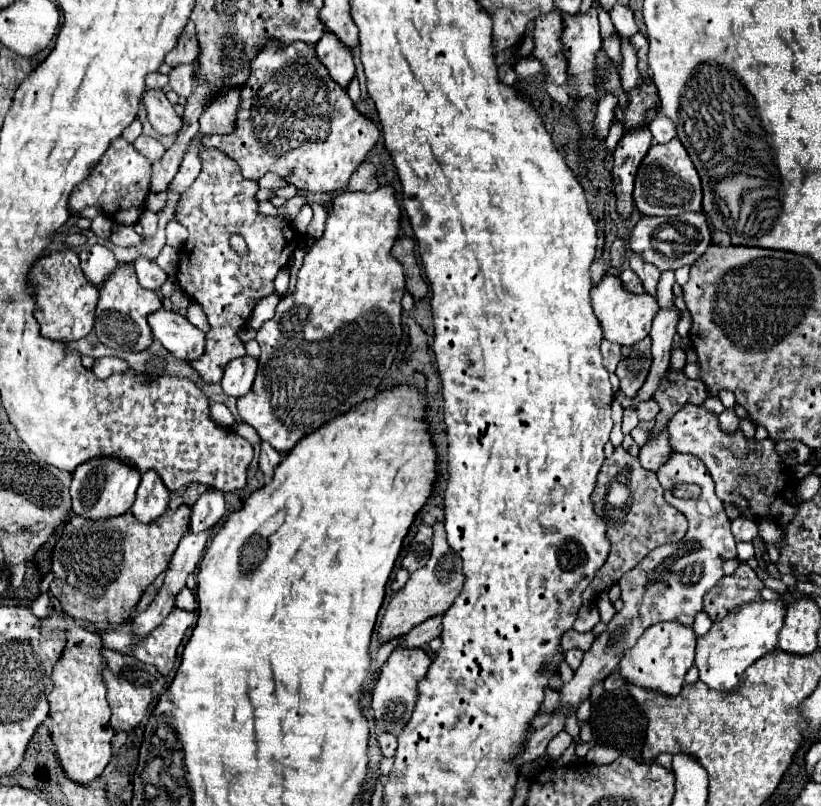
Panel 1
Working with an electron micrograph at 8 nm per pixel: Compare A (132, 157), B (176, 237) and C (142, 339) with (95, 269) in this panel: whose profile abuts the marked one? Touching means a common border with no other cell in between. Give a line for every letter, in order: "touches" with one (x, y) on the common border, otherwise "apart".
A: apart
B: apart
C: touches (109, 273)

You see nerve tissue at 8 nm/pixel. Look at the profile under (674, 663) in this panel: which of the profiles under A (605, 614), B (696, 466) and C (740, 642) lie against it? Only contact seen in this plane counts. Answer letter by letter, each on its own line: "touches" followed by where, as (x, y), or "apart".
A: apart
B: touches (646, 629)
C: touches (694, 650)

